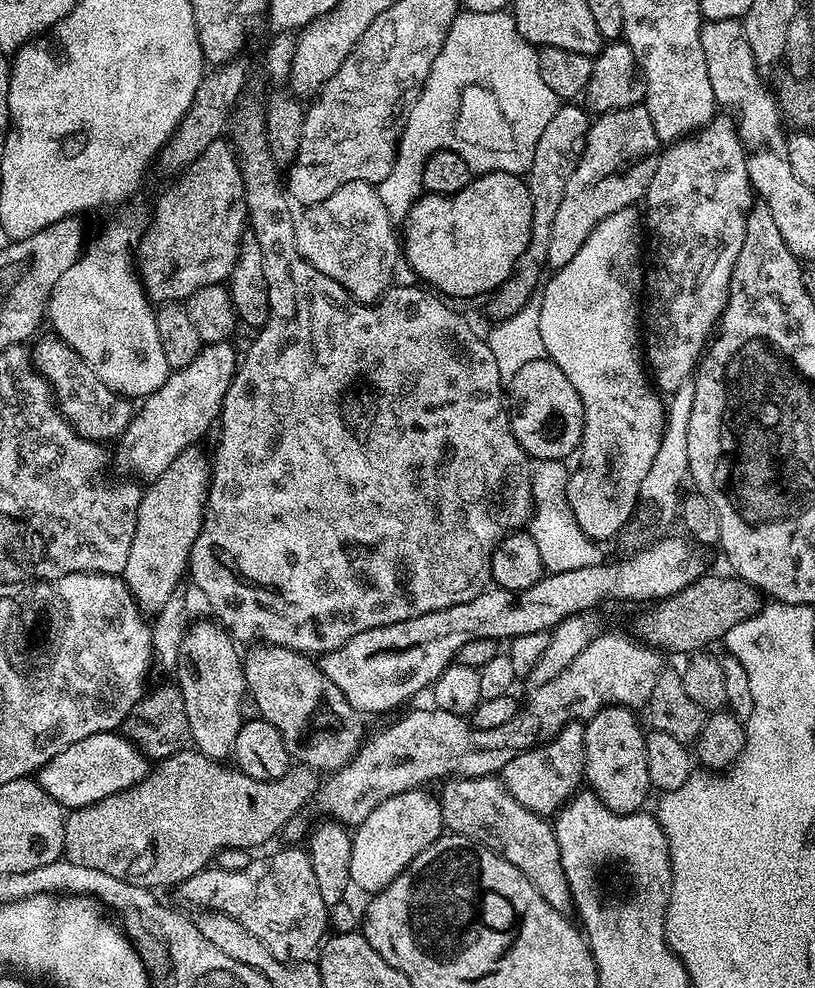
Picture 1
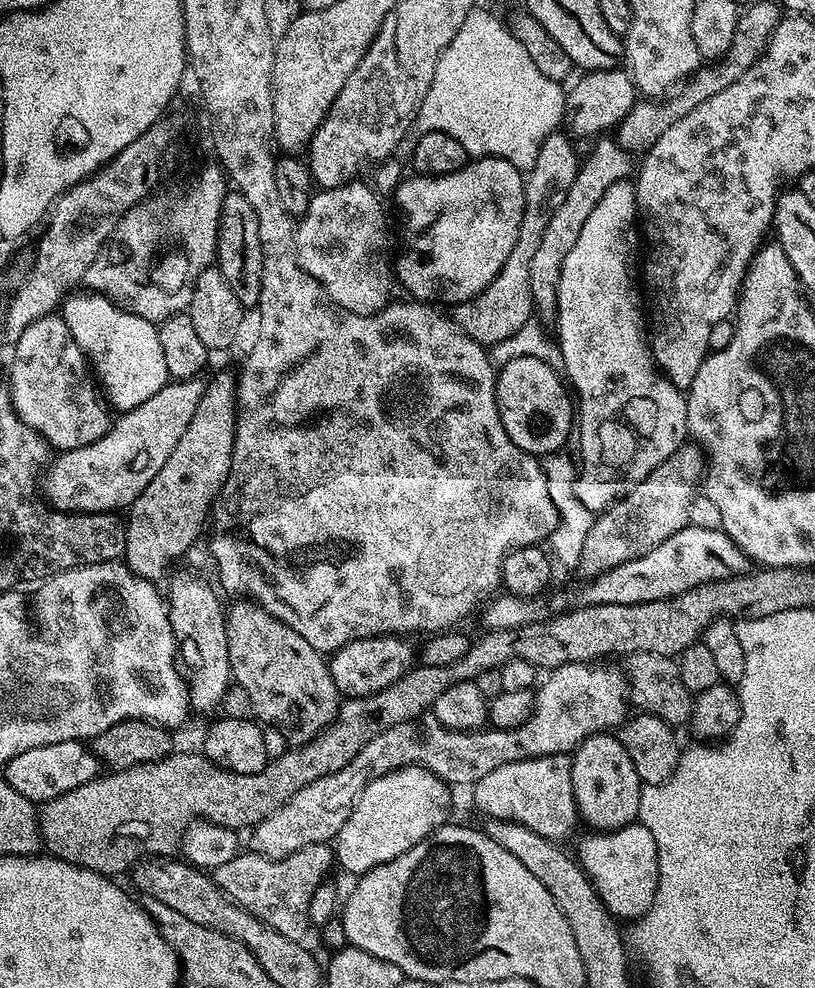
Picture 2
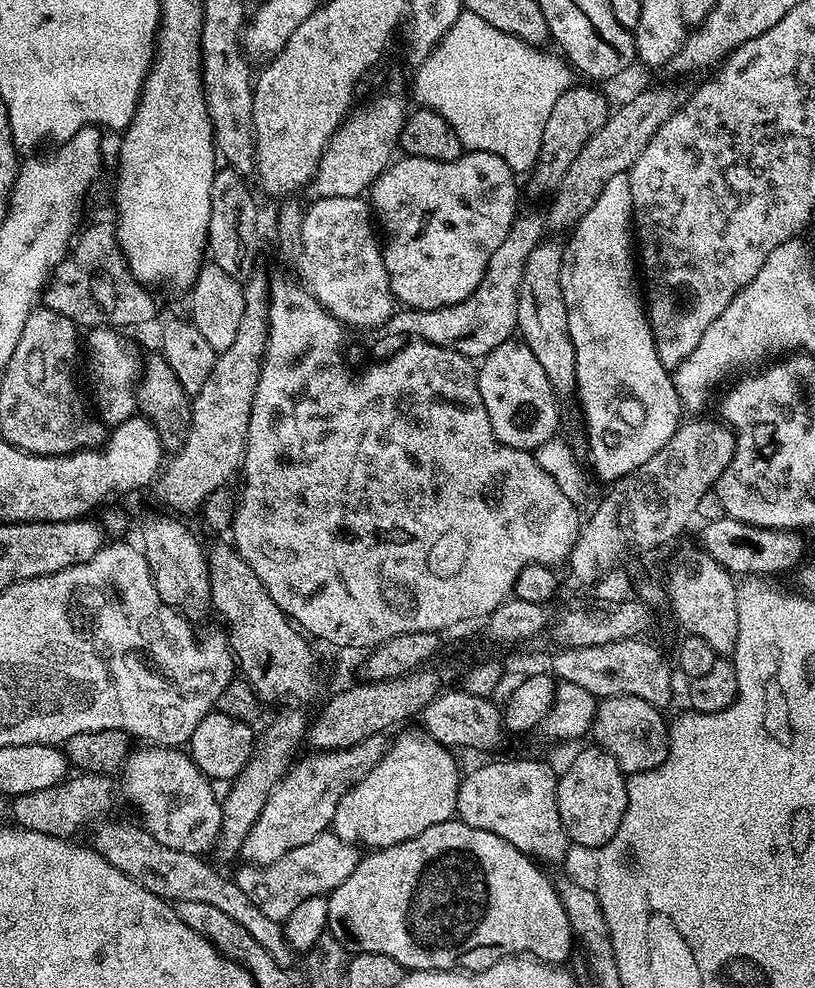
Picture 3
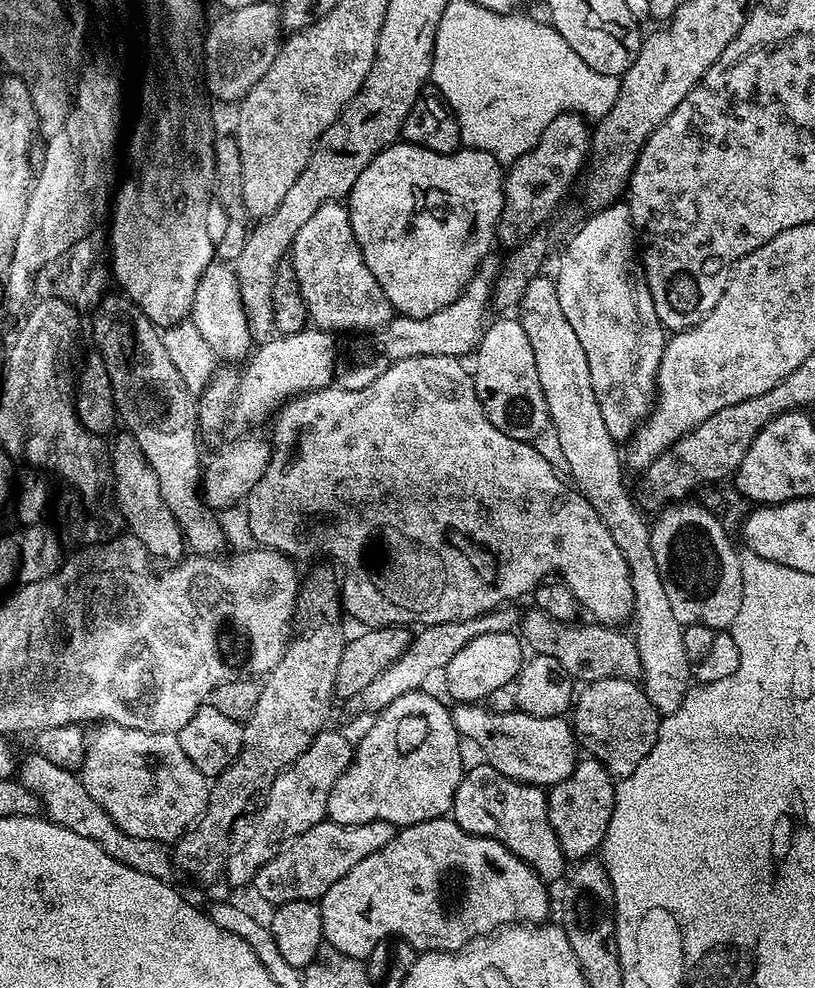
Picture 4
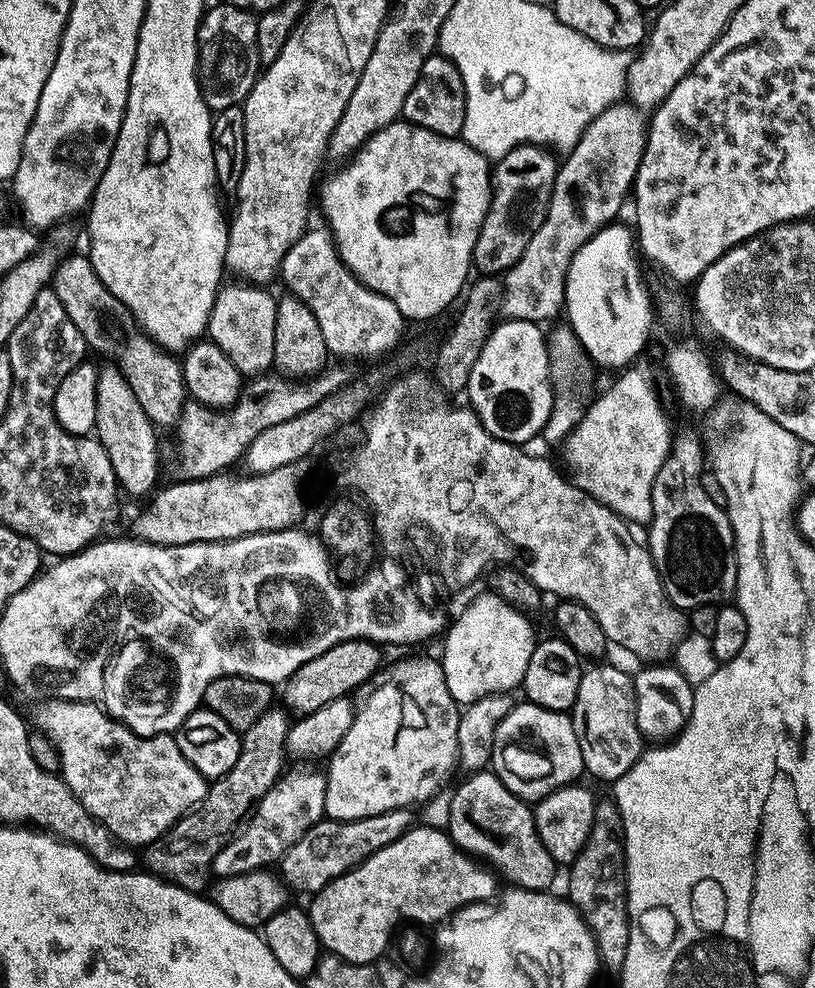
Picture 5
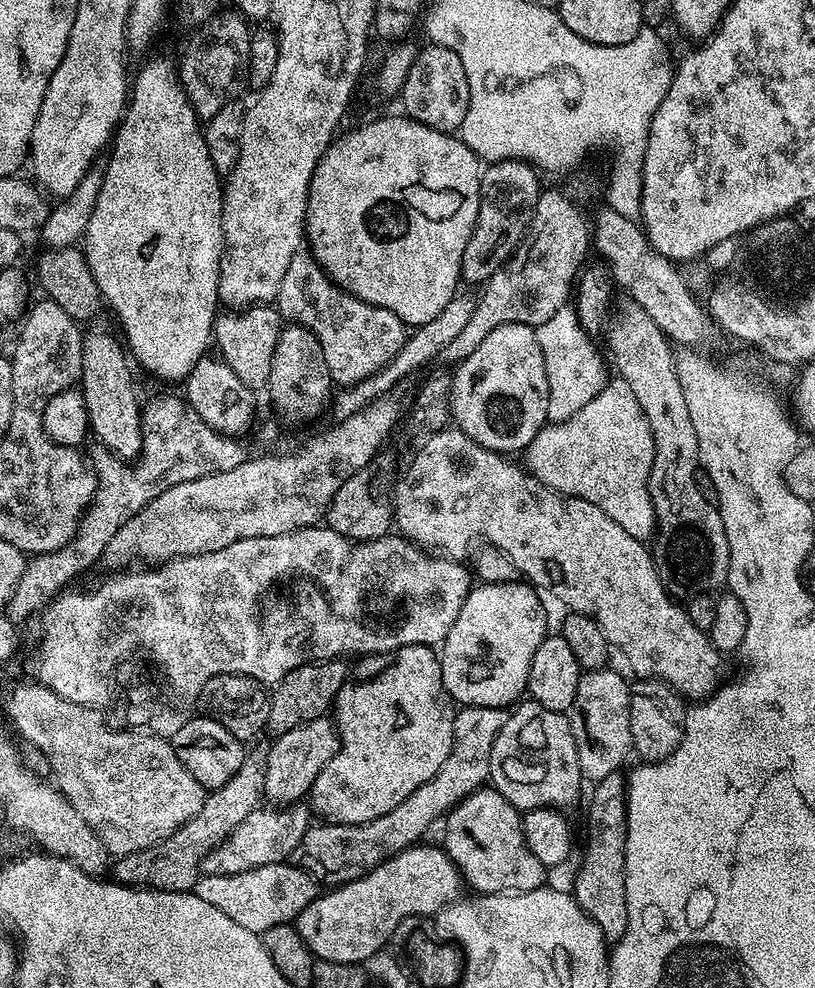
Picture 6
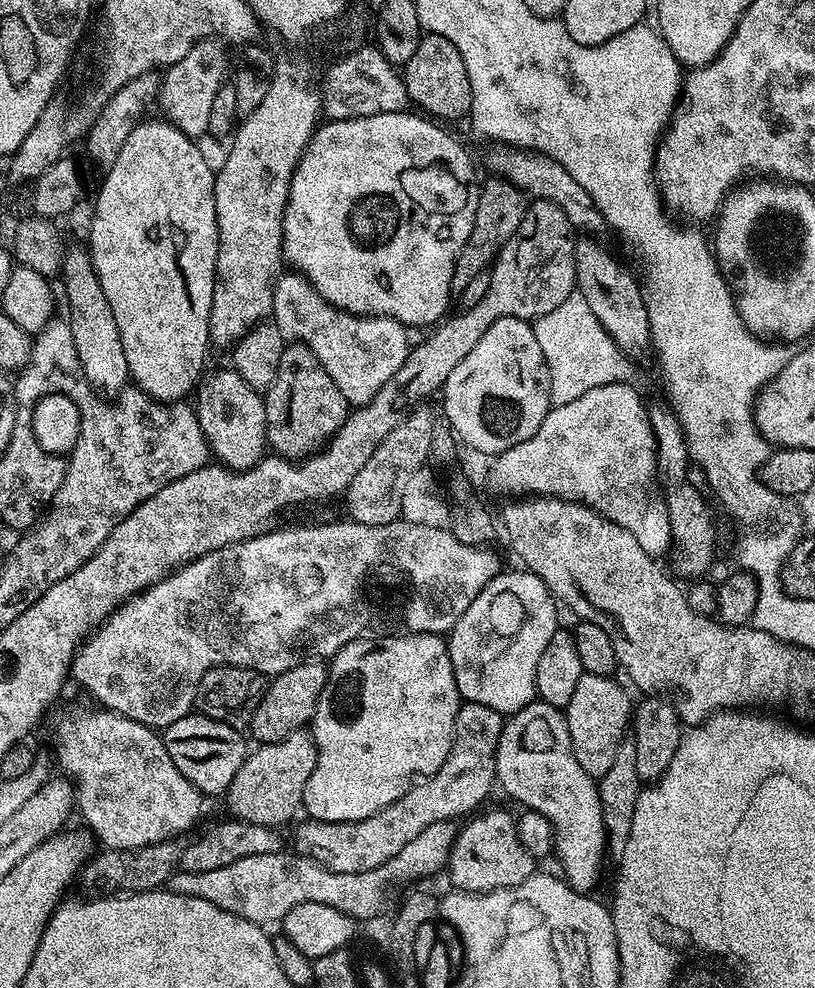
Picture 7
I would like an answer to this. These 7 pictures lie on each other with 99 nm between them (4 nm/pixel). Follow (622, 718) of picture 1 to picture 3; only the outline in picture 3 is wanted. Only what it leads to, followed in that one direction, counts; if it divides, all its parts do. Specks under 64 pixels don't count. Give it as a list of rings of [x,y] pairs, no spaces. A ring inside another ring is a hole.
[[[598,746],[584,748],[572,760],[572,765],[565,772],[559,773],[556,782],[558,794],[558,814],[562,818],[562,826],[566,830],[569,841],[573,845],[581,844],[584,848],[598,850],[602,845],[608,844],[614,834],[618,834],[618,826],[622,826],[622,814],[626,814],[626,786],[628,785],[626,773],[618,766],[618,762],[606,750]]]

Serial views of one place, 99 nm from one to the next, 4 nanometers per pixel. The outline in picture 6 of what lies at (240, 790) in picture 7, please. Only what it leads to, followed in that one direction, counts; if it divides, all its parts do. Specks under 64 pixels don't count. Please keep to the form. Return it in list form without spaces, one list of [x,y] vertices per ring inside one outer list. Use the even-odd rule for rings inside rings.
[[[327,715],[306,720],[294,730],[279,733],[273,740],[276,741],[268,748],[264,796],[276,806],[287,806],[307,797],[326,762],[330,762],[340,748],[340,733]]]

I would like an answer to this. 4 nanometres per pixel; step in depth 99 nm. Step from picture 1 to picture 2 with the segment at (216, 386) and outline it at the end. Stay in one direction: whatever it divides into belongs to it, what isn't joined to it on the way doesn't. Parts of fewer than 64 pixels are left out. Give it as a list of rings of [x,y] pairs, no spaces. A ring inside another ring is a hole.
[[[200,378],[173,379],[165,384],[162,390],[158,390],[158,394],[154,394],[154,398],[146,398],[146,402],[142,402],[142,406],[117,415],[111,421],[109,431],[104,437],[98,438],[98,442],[90,442],[89,445],[69,452],[60,452],[56,456],[57,460],[53,459],[43,473],[42,492],[44,488],[45,496],[43,499],[58,512],[115,513],[120,510],[116,508],[127,509],[138,498],[138,494],[142,494],[142,490],[146,490],[146,486],[150,486],[154,474],[158,474],[158,470],[162,470],[166,458],[170,458],[174,446],[178,446],[178,438],[182,438],[186,426],[190,426],[190,418],[202,398],[204,386],[205,381]]]

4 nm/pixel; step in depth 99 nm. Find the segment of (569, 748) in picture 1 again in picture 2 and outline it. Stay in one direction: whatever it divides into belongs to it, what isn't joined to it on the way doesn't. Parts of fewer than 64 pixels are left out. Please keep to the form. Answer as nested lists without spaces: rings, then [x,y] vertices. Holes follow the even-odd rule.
[[[550,754],[498,766],[498,770],[479,780],[471,792],[476,799],[477,810],[485,812],[485,817],[521,824],[534,830],[534,834],[542,834],[542,838],[547,840],[564,842],[578,825],[572,757],[568,754]]]

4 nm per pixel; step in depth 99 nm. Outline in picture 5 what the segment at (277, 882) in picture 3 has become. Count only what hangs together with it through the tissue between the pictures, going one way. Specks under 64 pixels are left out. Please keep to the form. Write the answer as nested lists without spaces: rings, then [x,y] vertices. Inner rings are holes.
[[[401,810],[376,814],[361,820],[321,820],[279,861],[278,869],[284,875],[283,883],[288,883],[296,892],[321,892],[331,880],[357,868],[366,858],[382,850],[382,846],[393,844],[402,833],[408,831],[413,823],[412,815],[411,811]]]

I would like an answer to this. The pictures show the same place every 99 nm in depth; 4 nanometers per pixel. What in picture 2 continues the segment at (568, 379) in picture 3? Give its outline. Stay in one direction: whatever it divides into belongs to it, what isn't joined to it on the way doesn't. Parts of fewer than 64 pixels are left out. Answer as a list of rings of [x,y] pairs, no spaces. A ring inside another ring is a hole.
[[[604,136],[597,139],[595,146],[588,156],[585,155],[579,173],[575,176],[574,185],[567,191],[566,199],[550,218],[545,233],[542,234],[541,245],[537,247],[533,261],[530,262],[530,292],[533,309],[537,317],[544,322],[556,319],[557,312],[557,282],[561,277],[562,263],[565,262],[571,247],[578,240],[582,225],[590,216],[594,207],[601,201],[602,195],[616,181],[627,179],[634,168],[631,155],[625,151],[615,139]]]

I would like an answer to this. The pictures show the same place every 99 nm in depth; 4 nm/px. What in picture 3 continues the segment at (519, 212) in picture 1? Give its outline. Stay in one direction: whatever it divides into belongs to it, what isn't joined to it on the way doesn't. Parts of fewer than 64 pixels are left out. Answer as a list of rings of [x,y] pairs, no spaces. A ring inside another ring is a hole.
[[[465,151],[463,153],[464,156],[458,157],[457,160],[433,158],[431,155],[408,155],[405,160],[400,160],[401,158],[393,159],[392,163],[388,165],[387,170],[373,182],[370,189],[370,207],[382,232],[382,227],[384,227],[384,232],[388,235],[388,244],[386,240],[386,243],[383,245],[384,265],[390,278],[393,297],[399,303],[401,300],[404,303],[401,305],[405,309],[425,312],[431,308],[445,308],[451,304],[457,304],[465,300],[470,294],[474,294],[474,290],[480,285],[482,278],[486,274],[488,263],[490,262],[490,254],[494,254],[494,250],[498,250],[502,238],[506,238],[506,234],[510,234],[510,226],[518,215],[518,207],[516,208],[516,180],[518,180],[518,176],[517,173],[513,172],[512,167],[507,162],[502,158],[498,158],[498,154],[494,154],[493,152]]]

